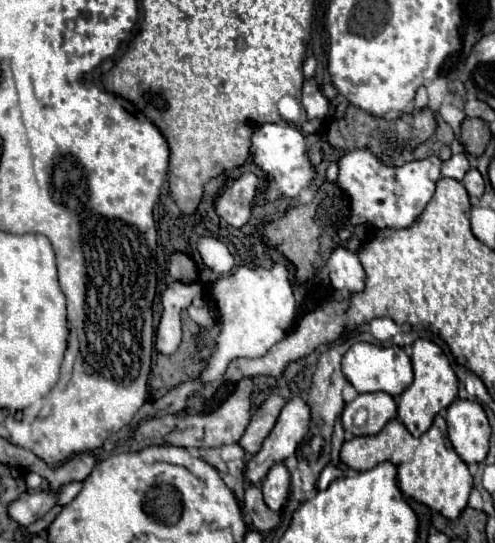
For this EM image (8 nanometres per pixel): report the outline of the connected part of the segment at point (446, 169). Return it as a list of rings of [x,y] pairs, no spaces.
[[[460,153],[460,155],[452,155],[448,161],[442,163],[442,177],[450,177],[456,181],[462,181],[462,177],[466,175],[466,171],[470,169],[468,159]]]

